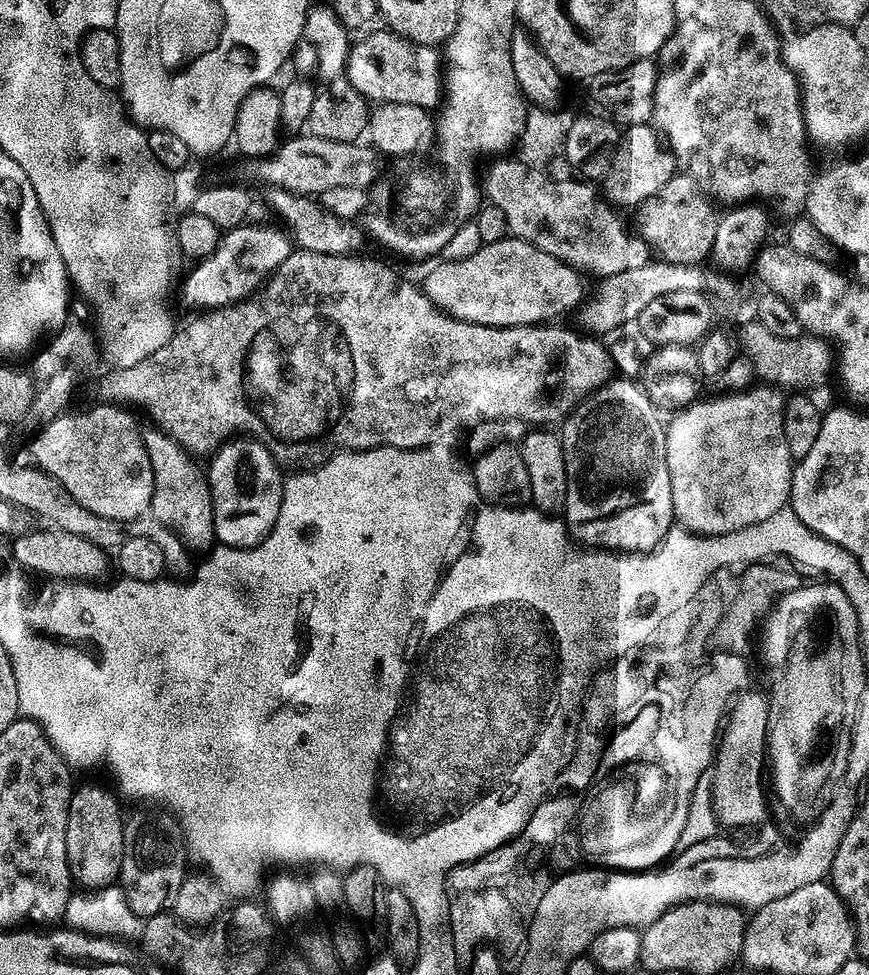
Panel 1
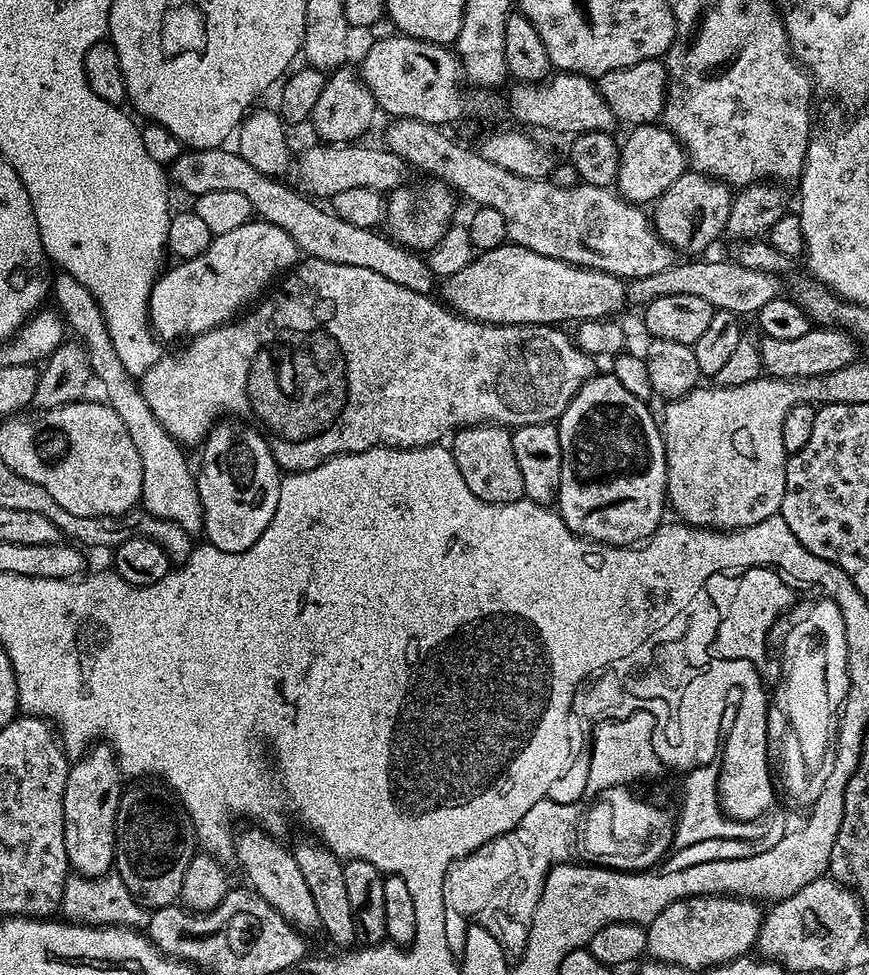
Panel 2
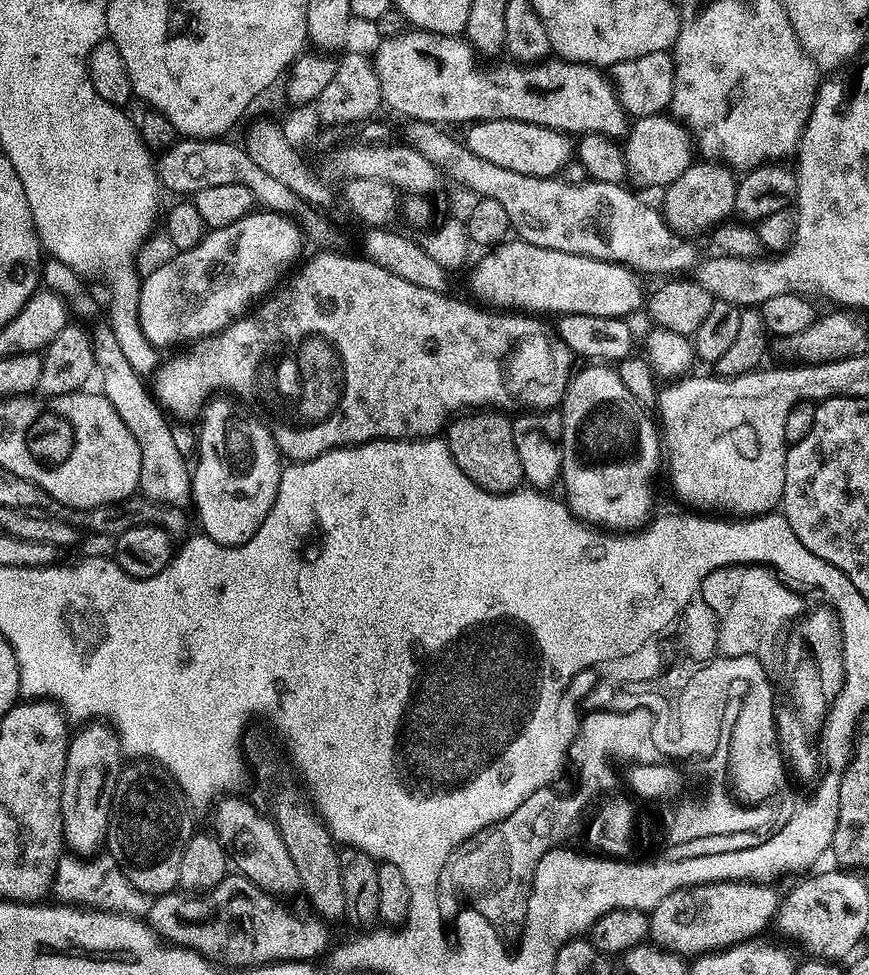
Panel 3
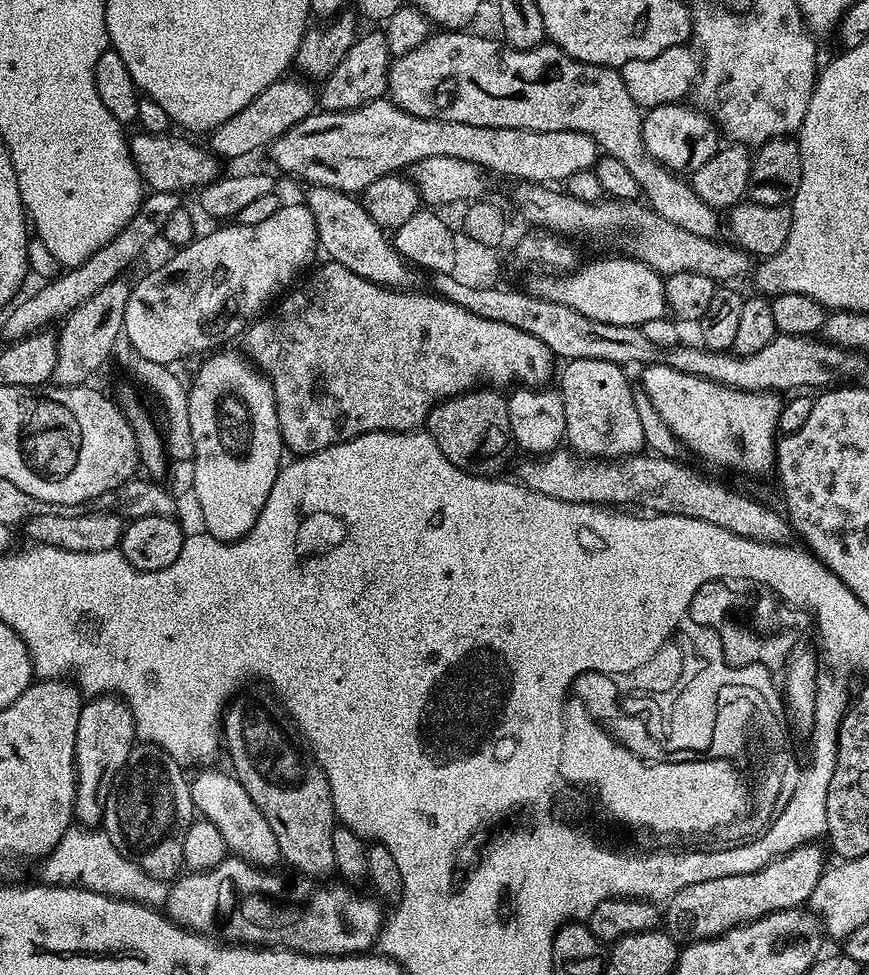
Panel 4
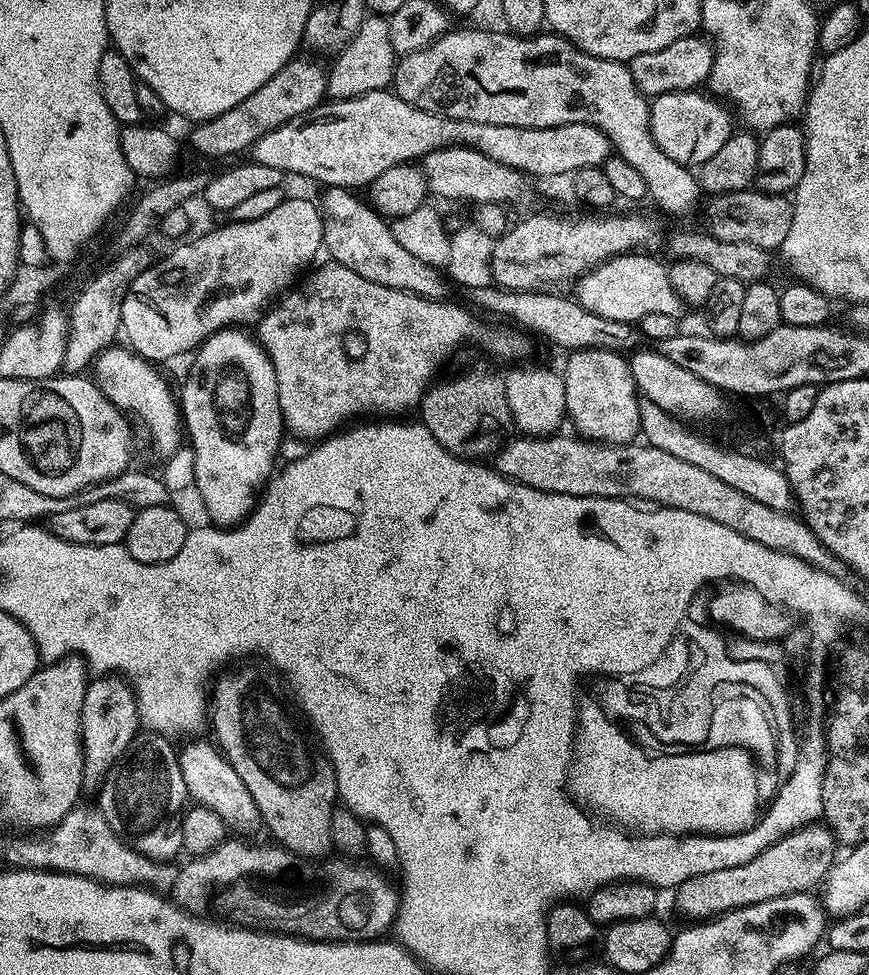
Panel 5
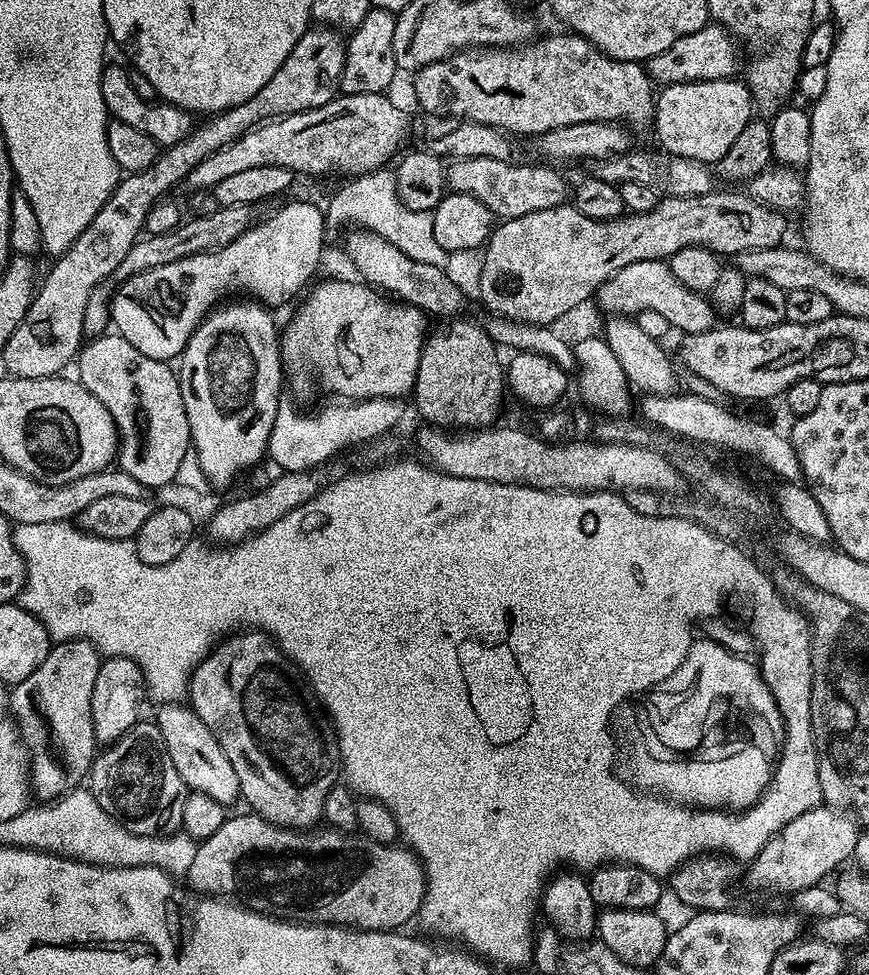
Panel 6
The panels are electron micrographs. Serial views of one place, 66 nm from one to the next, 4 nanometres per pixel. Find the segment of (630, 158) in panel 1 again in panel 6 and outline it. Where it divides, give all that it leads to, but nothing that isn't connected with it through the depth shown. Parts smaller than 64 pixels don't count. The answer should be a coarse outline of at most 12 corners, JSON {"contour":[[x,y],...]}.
{"contour":[[740,78],[670,84],[654,100],[669,157],[715,165],[754,118]]}

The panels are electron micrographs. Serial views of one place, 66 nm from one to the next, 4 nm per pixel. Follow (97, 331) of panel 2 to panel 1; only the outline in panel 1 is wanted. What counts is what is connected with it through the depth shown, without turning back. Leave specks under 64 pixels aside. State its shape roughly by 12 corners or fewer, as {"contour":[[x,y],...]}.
{"contour":[[159,431],[143,433],[148,512],[189,553],[216,535],[205,473]]}

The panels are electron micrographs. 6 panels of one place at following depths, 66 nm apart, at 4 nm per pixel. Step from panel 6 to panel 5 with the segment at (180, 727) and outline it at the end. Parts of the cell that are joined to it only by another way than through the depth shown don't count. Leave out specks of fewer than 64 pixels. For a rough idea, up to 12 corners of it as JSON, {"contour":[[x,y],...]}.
{"contour":[[215,743],[182,752],[182,782],[229,829],[261,819]]}

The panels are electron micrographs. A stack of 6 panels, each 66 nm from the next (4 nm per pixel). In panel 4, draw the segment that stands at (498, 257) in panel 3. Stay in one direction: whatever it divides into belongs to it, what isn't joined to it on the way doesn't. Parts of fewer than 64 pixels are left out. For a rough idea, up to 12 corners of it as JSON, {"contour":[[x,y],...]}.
{"contour":[[628,256],[544,274],[535,295],[594,322],[668,312],[664,276]]}

